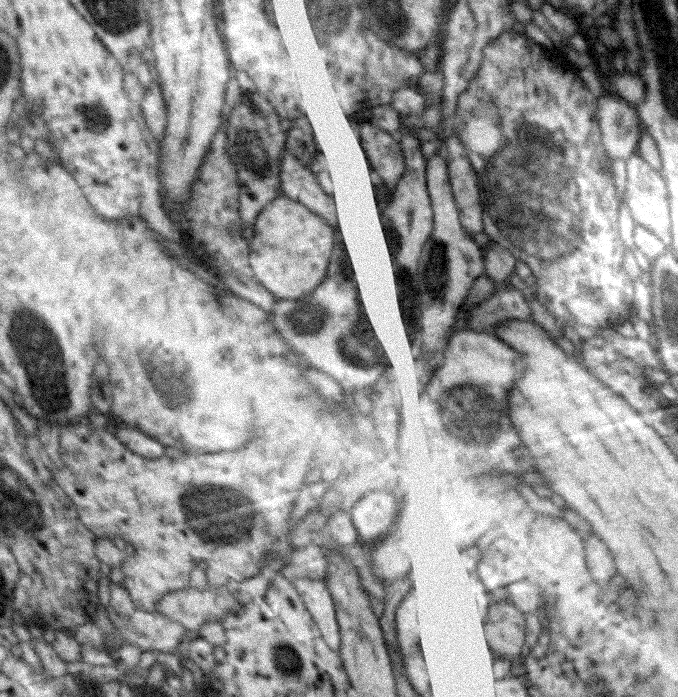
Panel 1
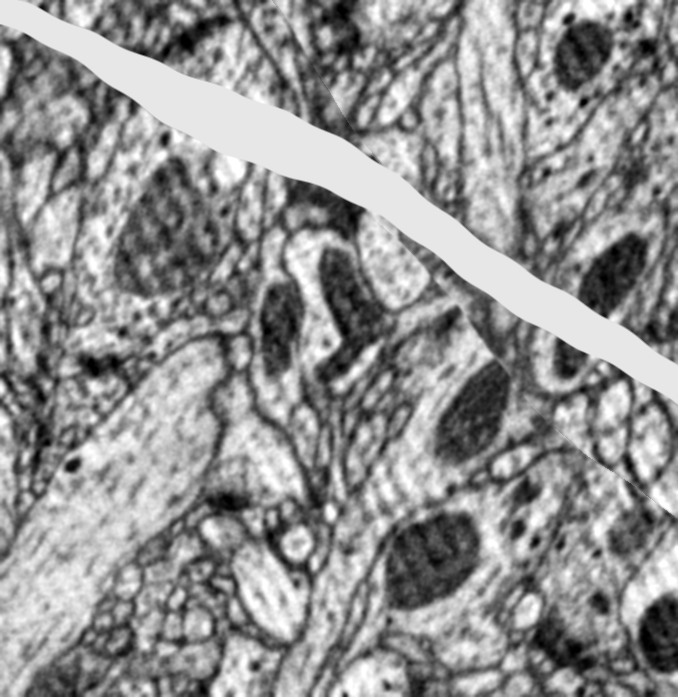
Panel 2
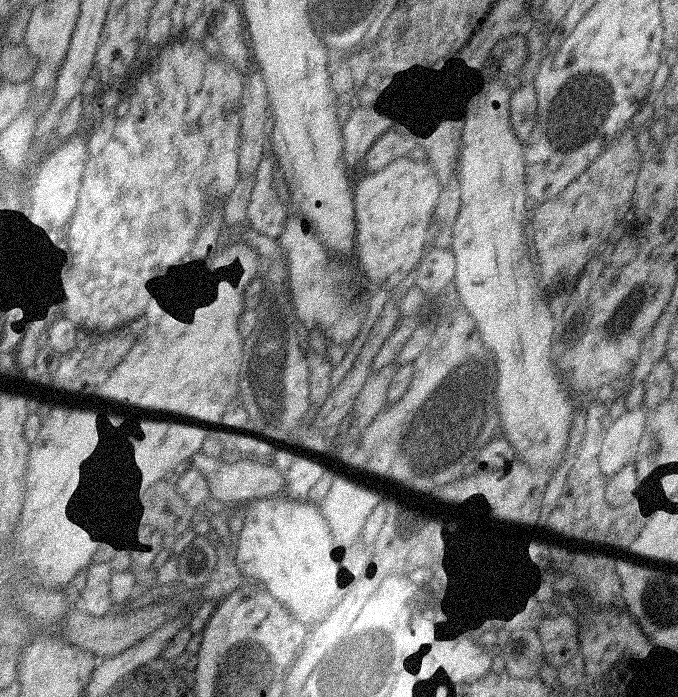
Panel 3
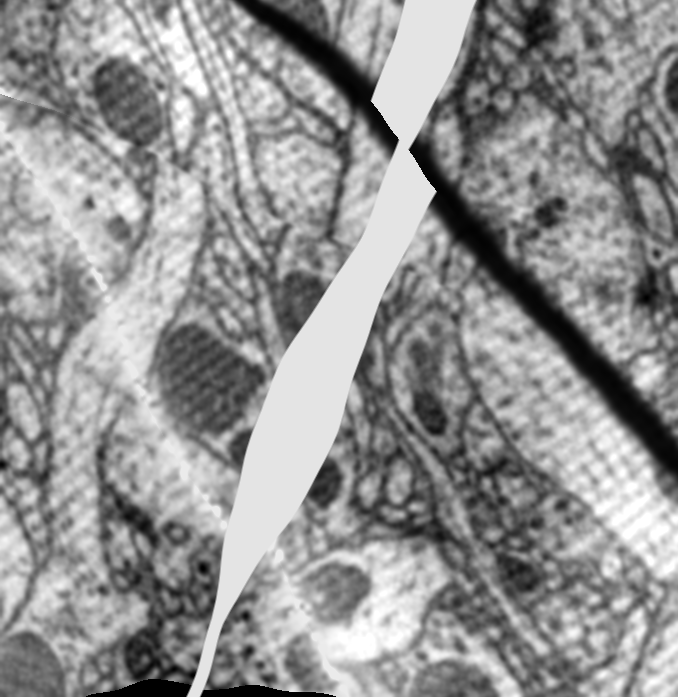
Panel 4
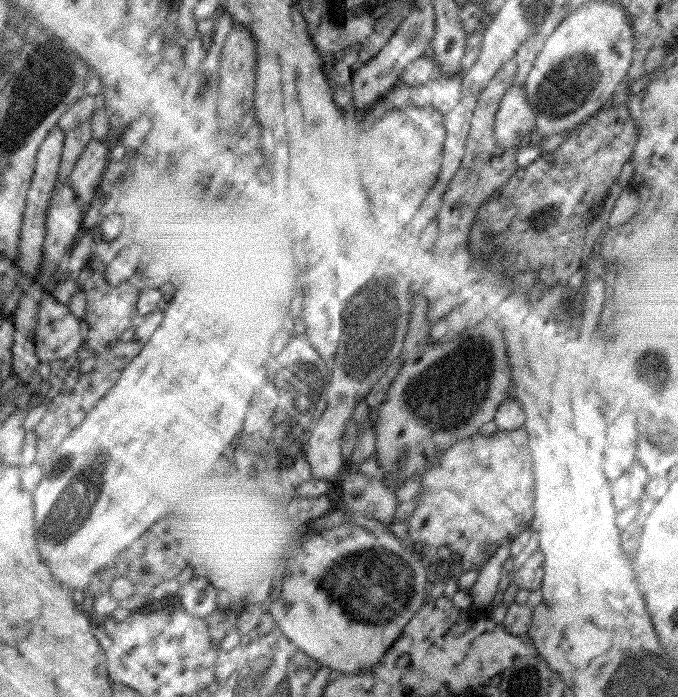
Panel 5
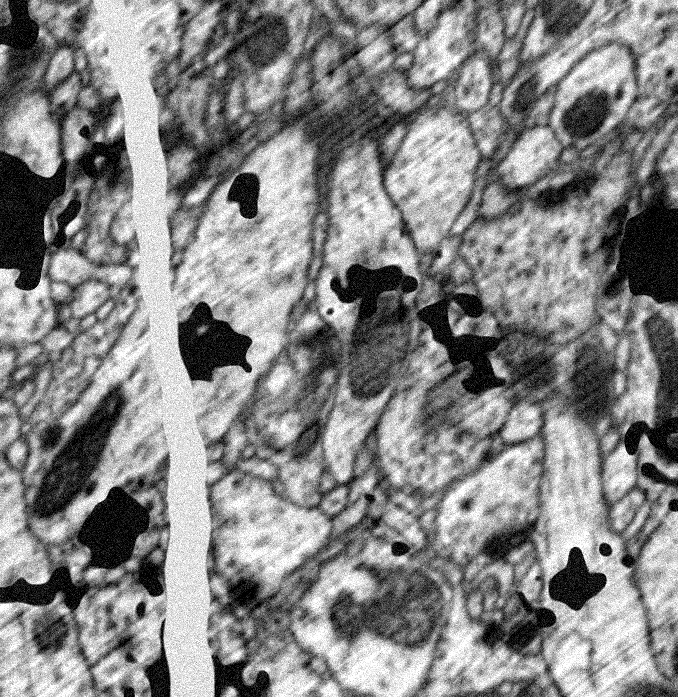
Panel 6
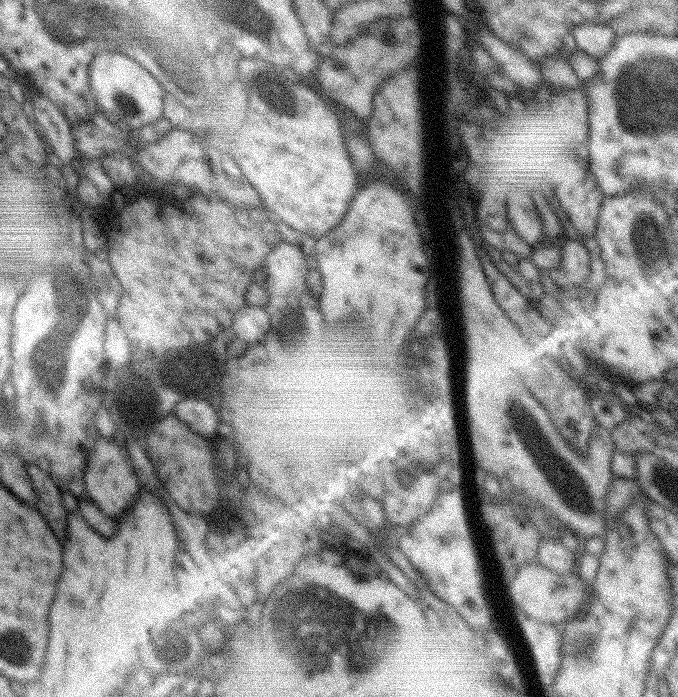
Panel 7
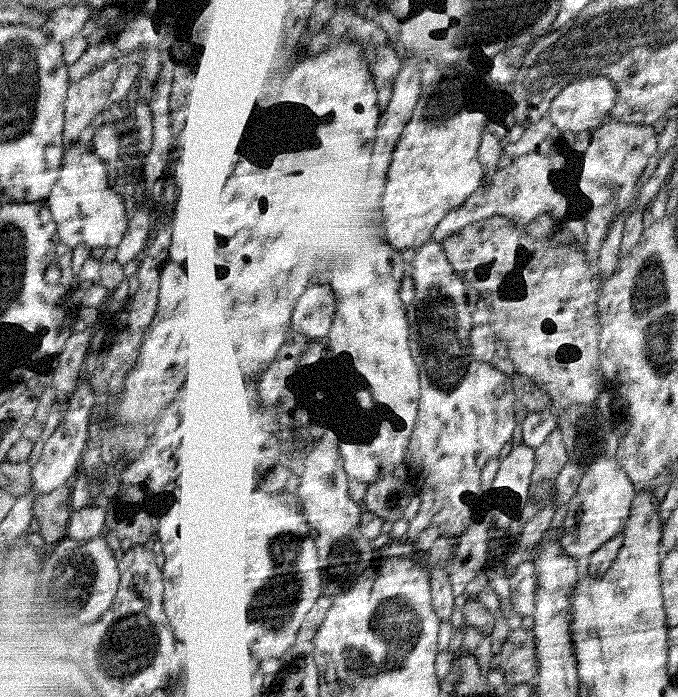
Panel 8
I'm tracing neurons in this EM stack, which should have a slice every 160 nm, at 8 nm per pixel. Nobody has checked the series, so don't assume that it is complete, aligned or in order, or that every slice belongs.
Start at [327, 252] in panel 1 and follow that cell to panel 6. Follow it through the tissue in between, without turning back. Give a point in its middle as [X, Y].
[431, 179]

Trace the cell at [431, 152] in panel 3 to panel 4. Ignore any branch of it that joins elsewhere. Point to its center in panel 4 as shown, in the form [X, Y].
[259, 98]

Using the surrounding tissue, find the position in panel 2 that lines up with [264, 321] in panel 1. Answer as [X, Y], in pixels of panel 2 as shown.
[414, 330]

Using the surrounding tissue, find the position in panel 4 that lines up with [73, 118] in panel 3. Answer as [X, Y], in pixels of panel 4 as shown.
[649, 157]

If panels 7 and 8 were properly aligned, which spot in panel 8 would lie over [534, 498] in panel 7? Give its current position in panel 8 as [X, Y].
[100, 485]

